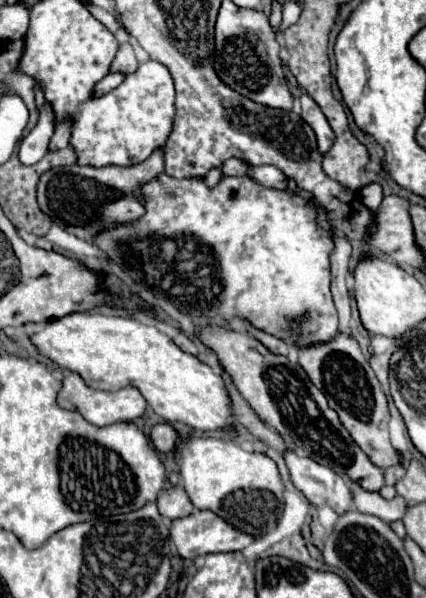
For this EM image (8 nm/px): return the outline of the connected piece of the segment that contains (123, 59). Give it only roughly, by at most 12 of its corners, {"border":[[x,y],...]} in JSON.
{"border":[[122,46],[112,72],[130,74],[138,68],[132,46]]}

